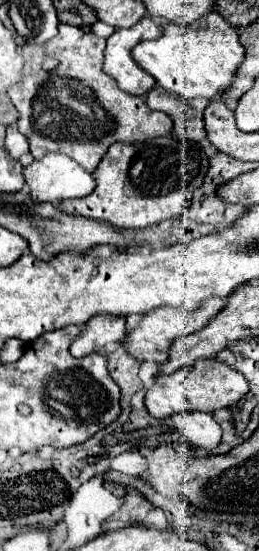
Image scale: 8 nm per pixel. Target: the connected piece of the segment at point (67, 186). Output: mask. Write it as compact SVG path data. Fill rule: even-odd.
M49 153L23 169L25 183L35 203L53 203L85 197L95 189L95 179L77 161L61 153Z

